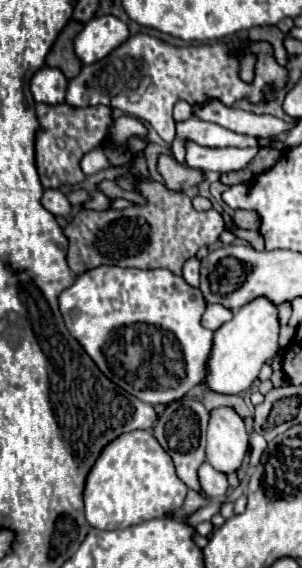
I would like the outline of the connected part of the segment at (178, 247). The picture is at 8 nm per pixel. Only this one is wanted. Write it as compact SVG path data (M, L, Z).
M144 156L134 162L134 174L144 178L140 192L148 198L146 206L132 206L124 210L82 210L64 228L70 240L68 266L74 276L96 266L122 266L122 268L168 268L172 274L182 274L182 266L192 258L198 248L218 242L224 230L224 220L216 210L198 212L192 206L192 198L184 192L172 192L166 186L150 180Z

